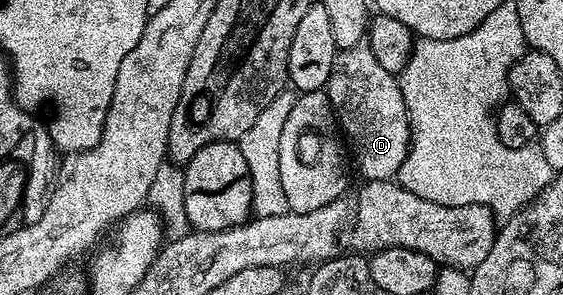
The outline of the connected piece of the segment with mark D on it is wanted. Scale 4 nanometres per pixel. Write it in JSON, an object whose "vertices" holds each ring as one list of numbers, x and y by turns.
{"vertices":[[368,45,347,47,339,50,334,58,332,73,328,77,324,88,326,96,330,98,330,109,340,128,341,134,354,146,352,159,358,162,358,171,363,180,389,179,393,180,398,174,400,165,404,163,404,157,410,151,410,118,404,105,401,82,395,76,383,69,372,57,372,49]]}

